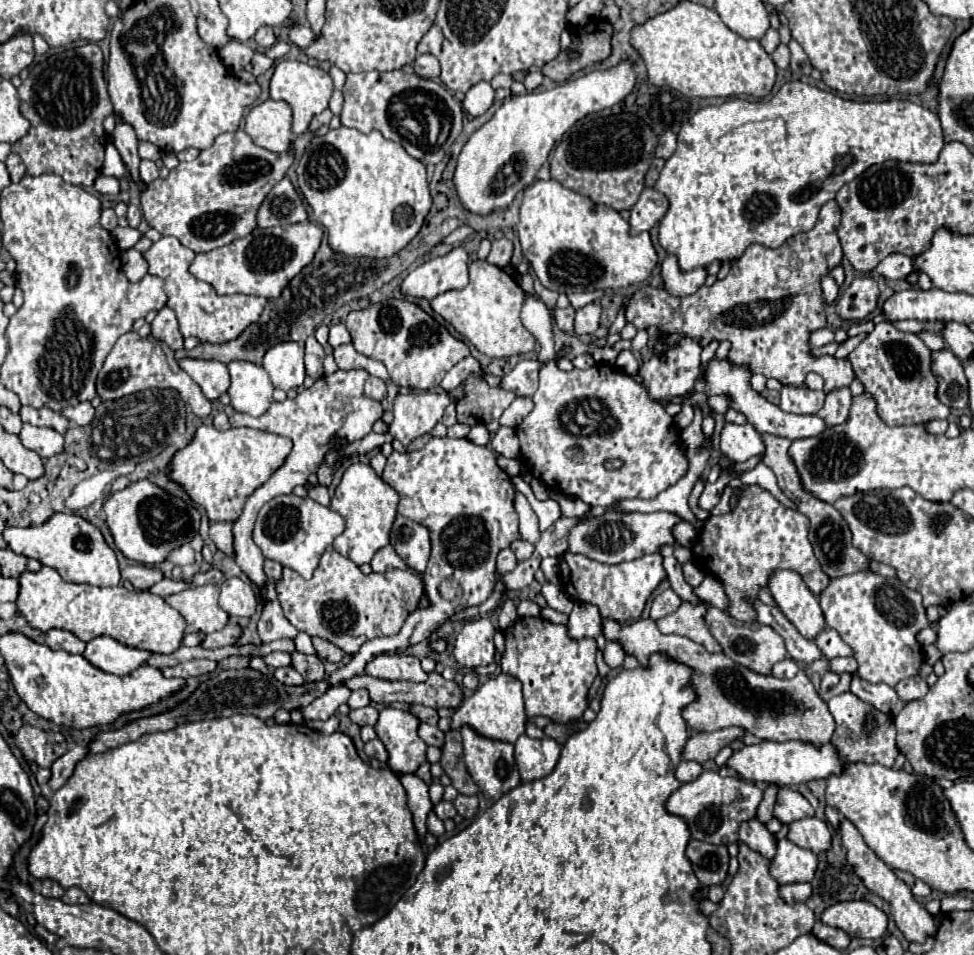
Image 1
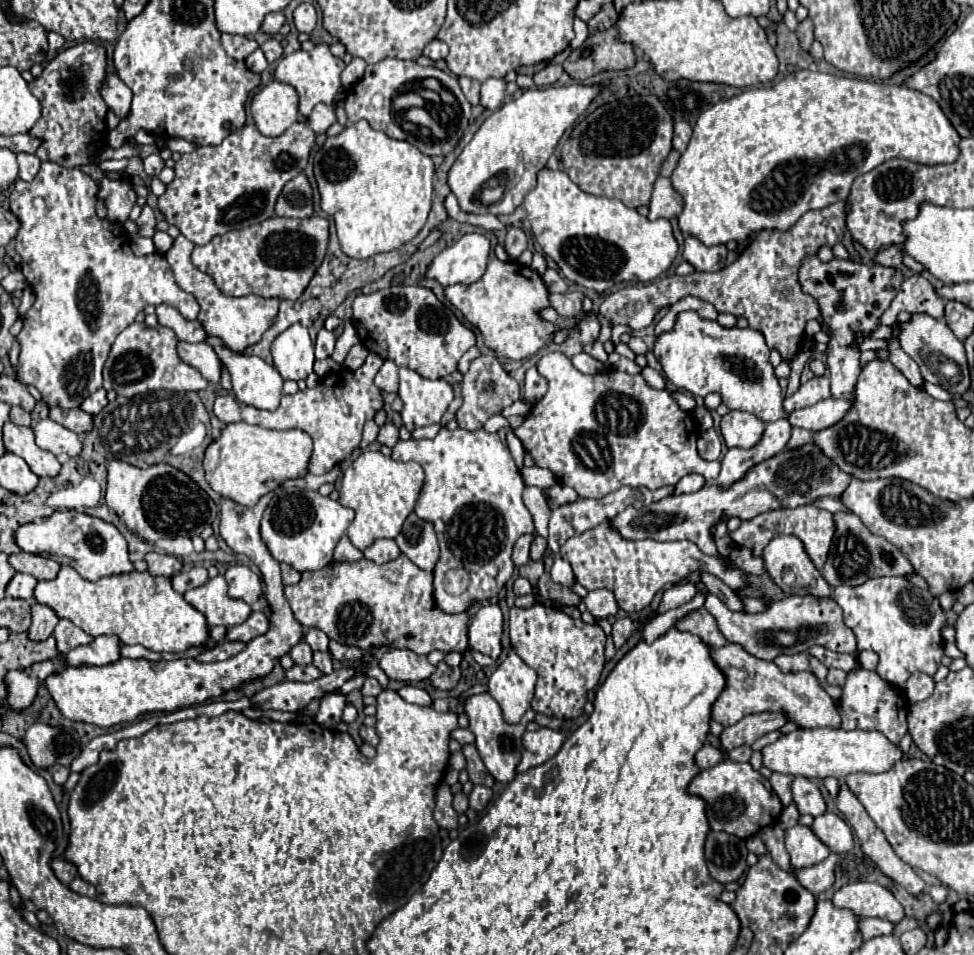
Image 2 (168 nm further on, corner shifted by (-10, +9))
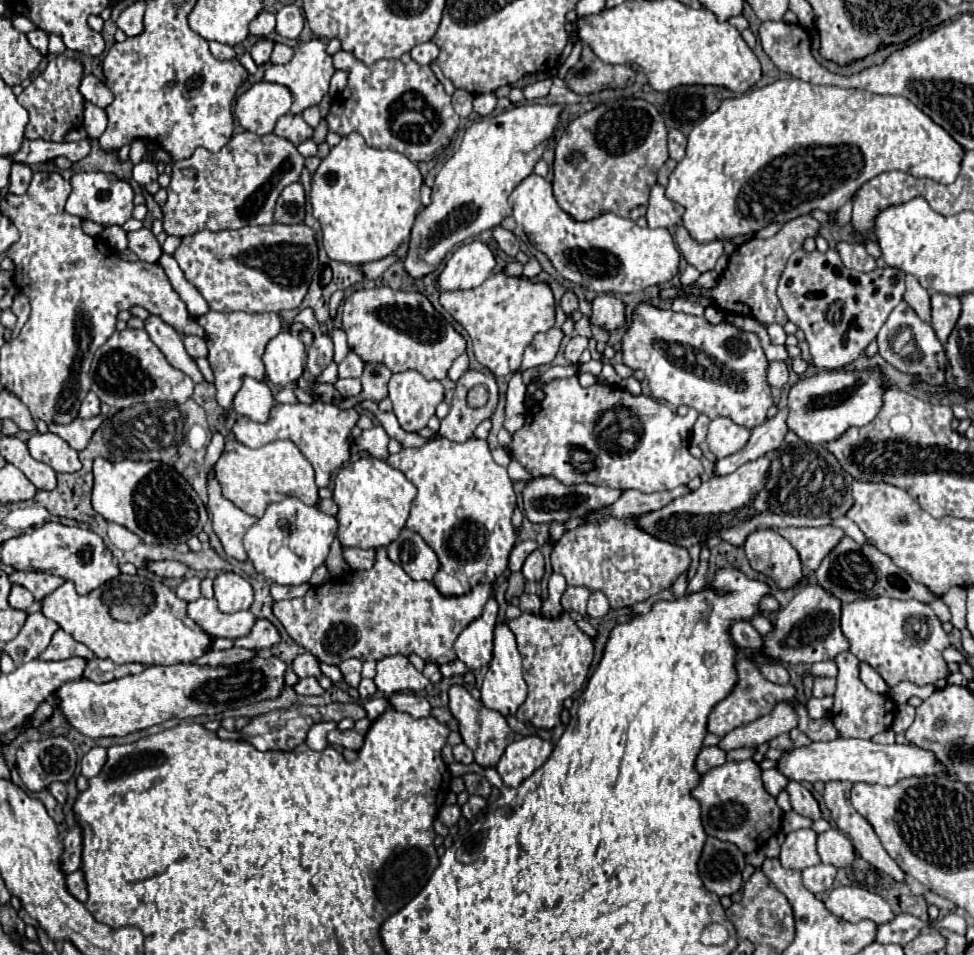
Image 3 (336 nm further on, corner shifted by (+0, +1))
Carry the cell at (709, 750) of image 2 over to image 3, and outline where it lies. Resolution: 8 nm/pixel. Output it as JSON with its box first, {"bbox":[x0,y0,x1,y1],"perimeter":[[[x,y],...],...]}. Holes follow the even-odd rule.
{"bbox":[696,746,726,774],"perimeter":[[[718,746],[702,748],[696,758],[696,770],[698,774],[706,774],[714,766],[722,766],[726,762],[726,752],[722,752]]]}

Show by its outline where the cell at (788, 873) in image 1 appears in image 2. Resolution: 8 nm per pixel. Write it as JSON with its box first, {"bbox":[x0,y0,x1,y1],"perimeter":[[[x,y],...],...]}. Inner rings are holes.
{"bbox":[786,824,830,870],"perimeter":[[[802,824],[786,830],[786,850],[792,858],[794,870],[818,864],[830,854],[828,846],[822,844],[822,840],[812,832],[812,828]]]}

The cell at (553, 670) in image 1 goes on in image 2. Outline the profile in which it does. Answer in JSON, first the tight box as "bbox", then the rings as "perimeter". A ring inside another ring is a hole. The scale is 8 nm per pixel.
{"bbox":[510,602,606,718],"perimeter":[[[536,602],[532,608],[514,606],[510,610],[510,640],[520,658],[538,672],[532,710],[552,718],[578,718],[586,704],[586,692],[598,684],[606,662],[606,634],[602,628],[574,620],[562,610]]]}

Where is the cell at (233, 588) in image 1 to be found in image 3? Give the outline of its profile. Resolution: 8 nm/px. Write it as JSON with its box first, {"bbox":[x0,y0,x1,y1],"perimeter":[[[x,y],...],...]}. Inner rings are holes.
{"bbox":[214,572,252,612],"perimeter":[[[220,572],[214,578],[214,596],[222,612],[248,610],[252,604],[252,586],[234,572]]]}

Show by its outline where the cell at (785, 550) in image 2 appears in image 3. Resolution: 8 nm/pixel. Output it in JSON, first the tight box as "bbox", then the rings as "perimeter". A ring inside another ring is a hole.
{"bbox":[744,530,806,590],"perimeter":[[[756,530],[748,536],[744,552],[750,560],[752,570],[768,576],[780,590],[790,590],[806,576],[796,548],[774,530]]]}

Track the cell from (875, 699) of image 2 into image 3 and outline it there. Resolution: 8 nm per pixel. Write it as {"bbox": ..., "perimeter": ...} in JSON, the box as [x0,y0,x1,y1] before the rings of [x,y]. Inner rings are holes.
{"bbox":[832,652,896,738],"perimeter":[[[852,652],[838,654],[834,658],[838,666],[838,688],[834,694],[834,708],[832,708],[832,722],[842,738],[874,738],[876,734],[888,730],[894,722],[896,704],[888,694],[876,694],[868,690],[858,678],[858,664],[860,660]]]}

